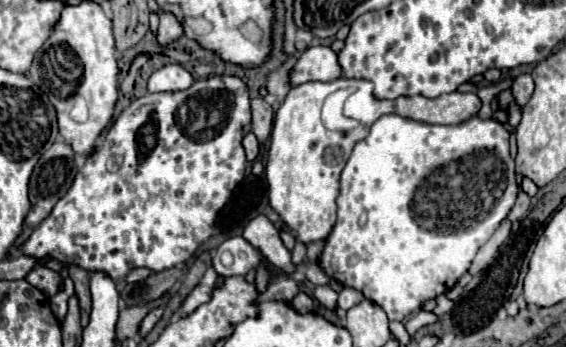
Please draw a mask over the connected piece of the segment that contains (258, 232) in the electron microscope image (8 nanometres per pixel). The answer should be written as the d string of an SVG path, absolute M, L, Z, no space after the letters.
M258 215L250 219L244 227L242 237L256 249L262 251L262 255L270 261L272 267L282 269L284 273L292 273L298 267L292 263L290 251L284 247L278 229L272 225L272 221L266 215Z

